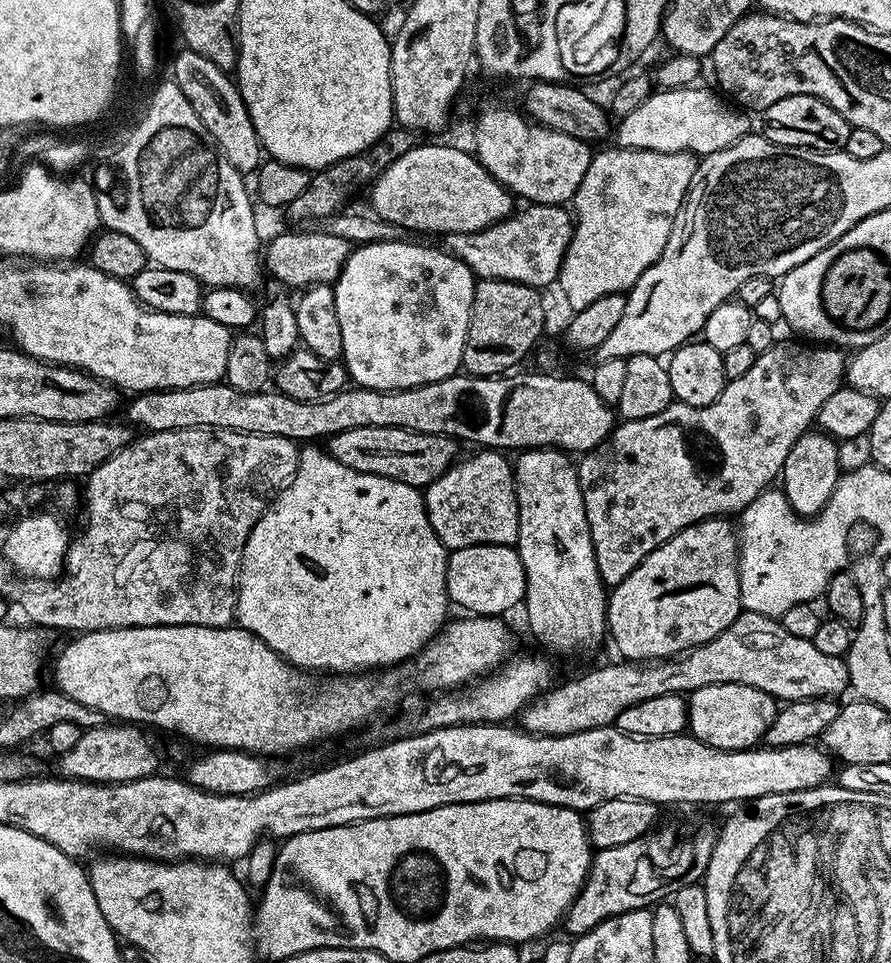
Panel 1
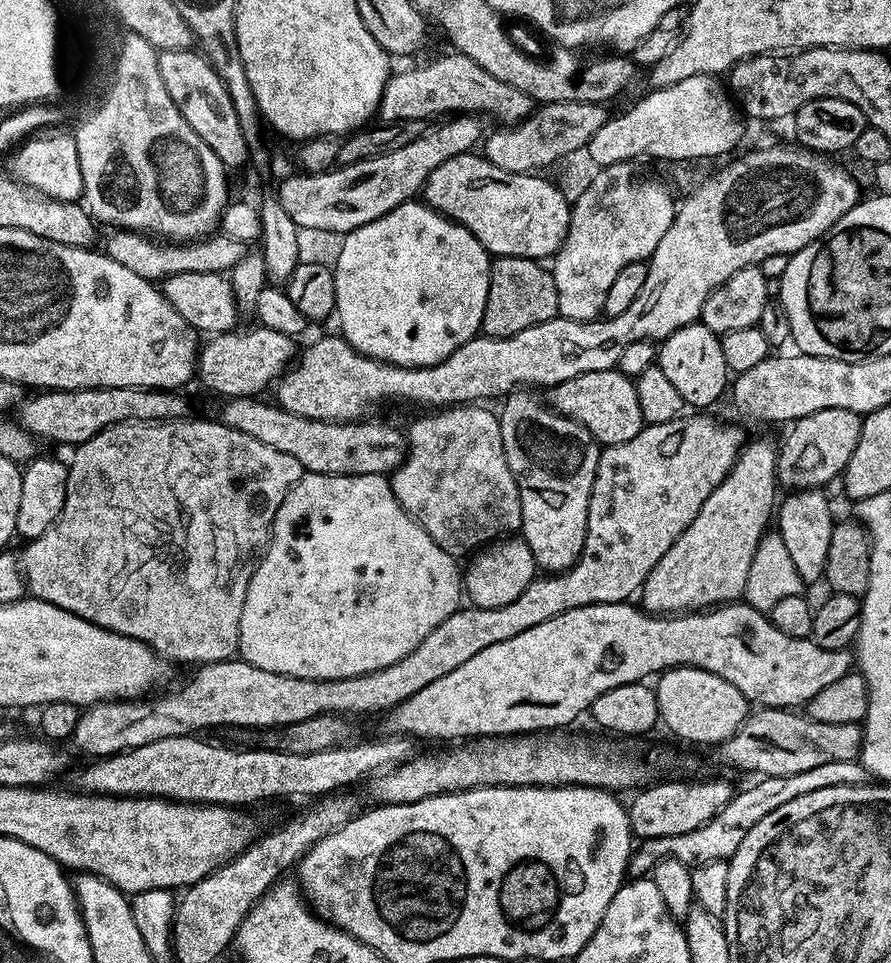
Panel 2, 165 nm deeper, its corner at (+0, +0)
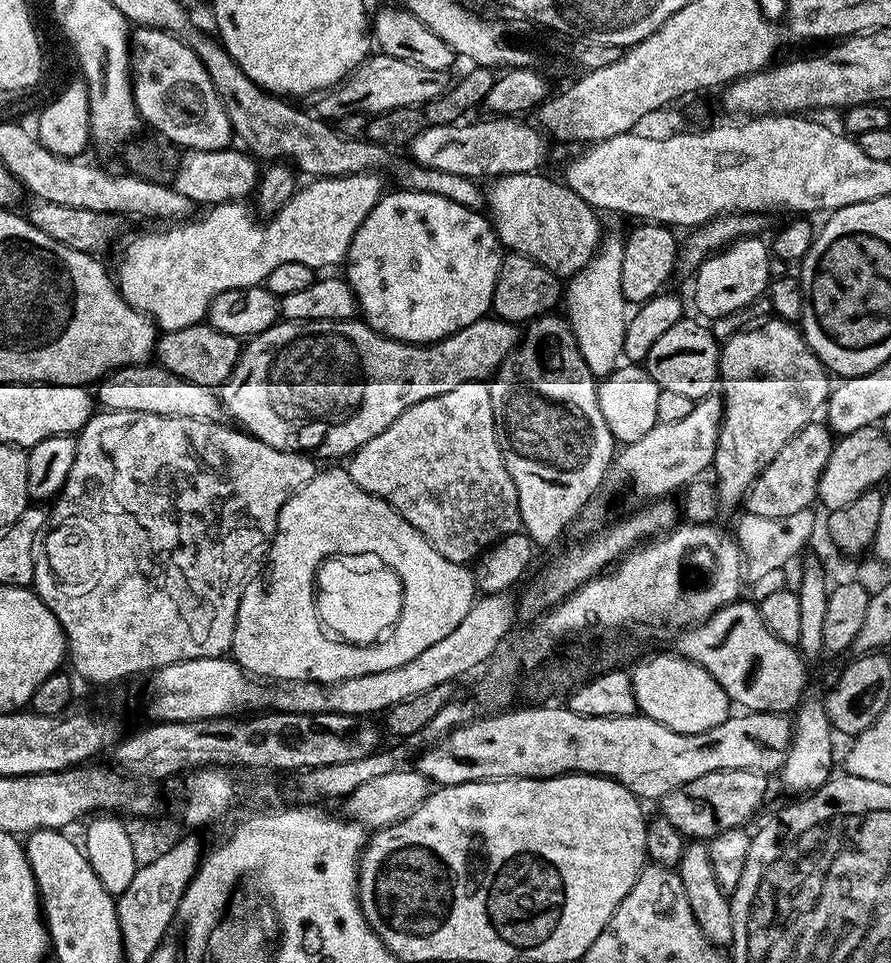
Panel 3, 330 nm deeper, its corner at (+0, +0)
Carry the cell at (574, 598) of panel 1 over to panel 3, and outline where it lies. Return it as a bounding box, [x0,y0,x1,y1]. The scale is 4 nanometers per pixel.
[488,314,618,546]

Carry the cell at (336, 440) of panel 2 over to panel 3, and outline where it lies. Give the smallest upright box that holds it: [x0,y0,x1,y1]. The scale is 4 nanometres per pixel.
[94,362,226,424]

